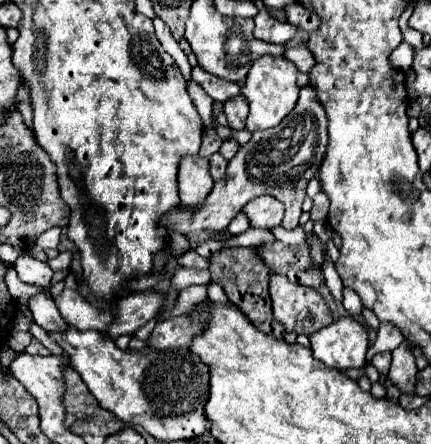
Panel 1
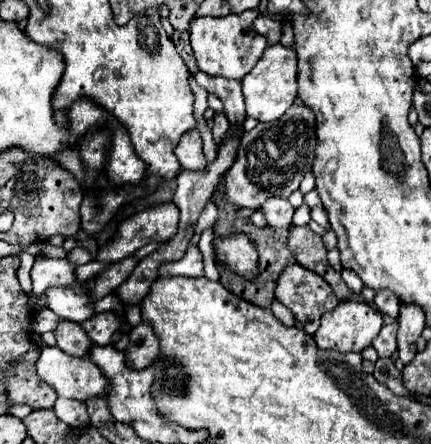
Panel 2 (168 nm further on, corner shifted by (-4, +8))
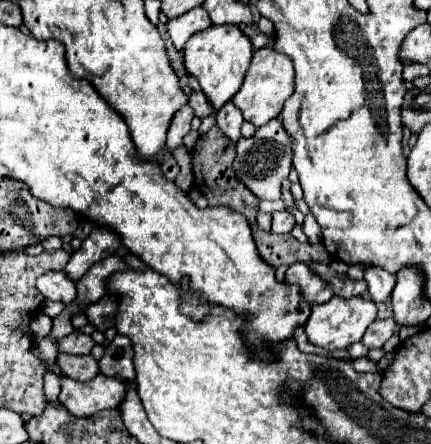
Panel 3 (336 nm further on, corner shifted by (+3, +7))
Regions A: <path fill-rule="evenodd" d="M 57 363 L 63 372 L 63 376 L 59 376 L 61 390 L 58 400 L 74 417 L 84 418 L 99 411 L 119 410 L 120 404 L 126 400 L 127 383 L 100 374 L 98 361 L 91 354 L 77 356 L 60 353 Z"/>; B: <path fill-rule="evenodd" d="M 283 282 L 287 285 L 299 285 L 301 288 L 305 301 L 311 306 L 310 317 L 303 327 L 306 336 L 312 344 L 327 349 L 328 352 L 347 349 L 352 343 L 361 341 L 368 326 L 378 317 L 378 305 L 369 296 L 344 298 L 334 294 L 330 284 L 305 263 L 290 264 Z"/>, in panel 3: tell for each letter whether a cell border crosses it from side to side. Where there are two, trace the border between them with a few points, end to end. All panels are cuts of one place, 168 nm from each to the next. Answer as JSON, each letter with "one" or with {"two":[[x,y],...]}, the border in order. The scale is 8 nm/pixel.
{"A":{"two":[[99,374],[96,374],[85,383],[74,380],[66,374],[63,375]]},"B":{"two":[[335,294],[325,302],[310,305]]}}

